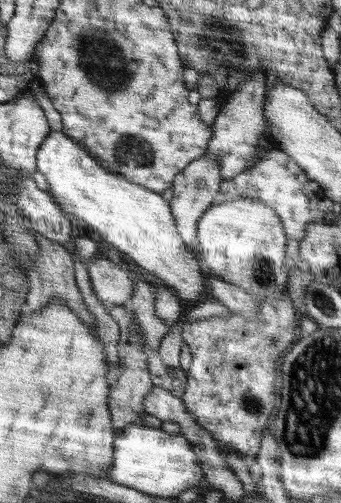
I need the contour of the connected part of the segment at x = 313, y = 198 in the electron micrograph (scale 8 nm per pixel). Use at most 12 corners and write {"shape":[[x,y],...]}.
{"shape":[[274,146],[223,180],[228,199],[273,208],[286,237],[305,237],[325,197]]}

